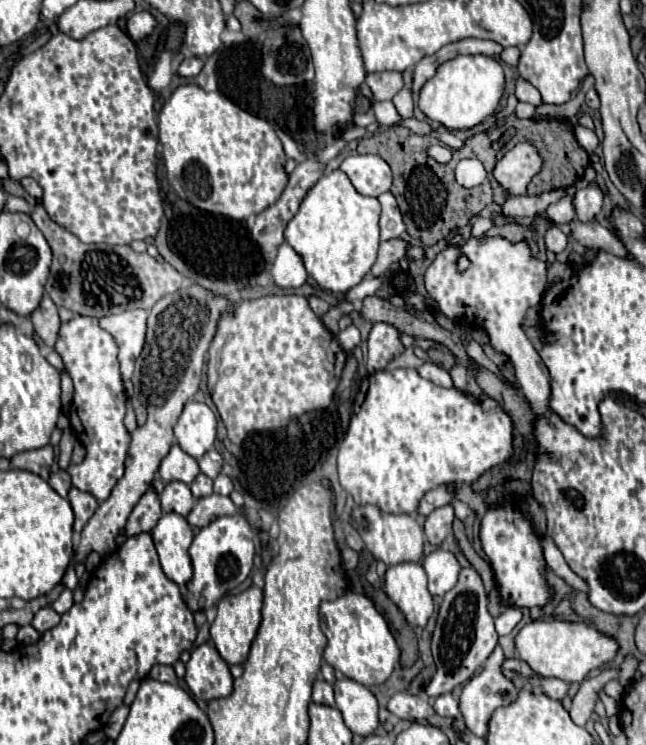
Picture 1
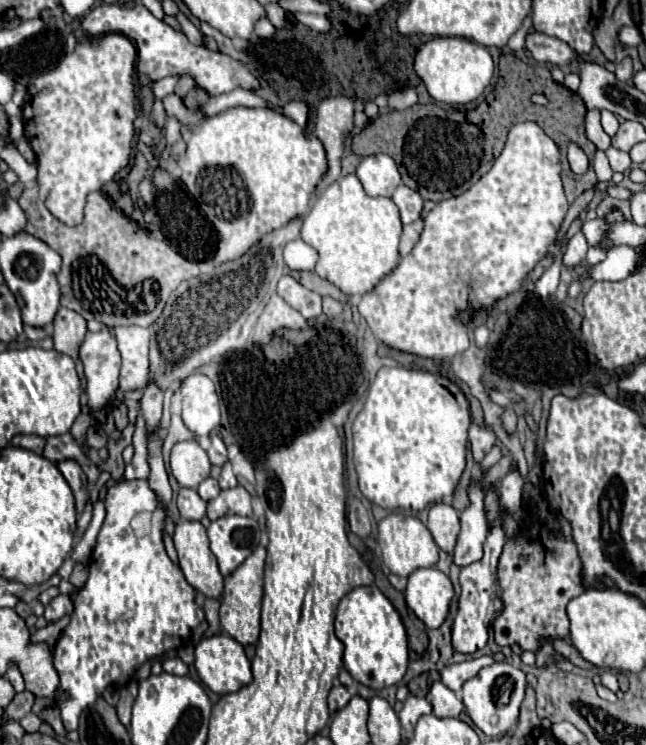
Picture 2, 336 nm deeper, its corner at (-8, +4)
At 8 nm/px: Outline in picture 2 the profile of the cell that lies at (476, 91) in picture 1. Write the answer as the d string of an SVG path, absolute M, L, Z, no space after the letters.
M432 38L418 50L414 70L436 102L468 104L480 98L484 88L490 84L494 62L486 47L466 38Z

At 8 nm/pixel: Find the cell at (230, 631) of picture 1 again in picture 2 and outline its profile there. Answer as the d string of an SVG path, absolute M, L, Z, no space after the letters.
M258 546L252 556L248 556L226 580L224 580L224 594L220 606L220 622L222 630L230 634L242 646L250 646L258 642L260 634L260 604L262 604L262 588L264 588L264 567L266 550Z

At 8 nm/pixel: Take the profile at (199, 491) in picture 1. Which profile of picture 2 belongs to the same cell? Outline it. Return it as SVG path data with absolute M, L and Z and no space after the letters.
M206 478L204 482L200 482L200 486L198 486L198 494L200 494L202 500L212 500L212 498L216 498L216 494L220 494L218 480L214 480L214 478Z

